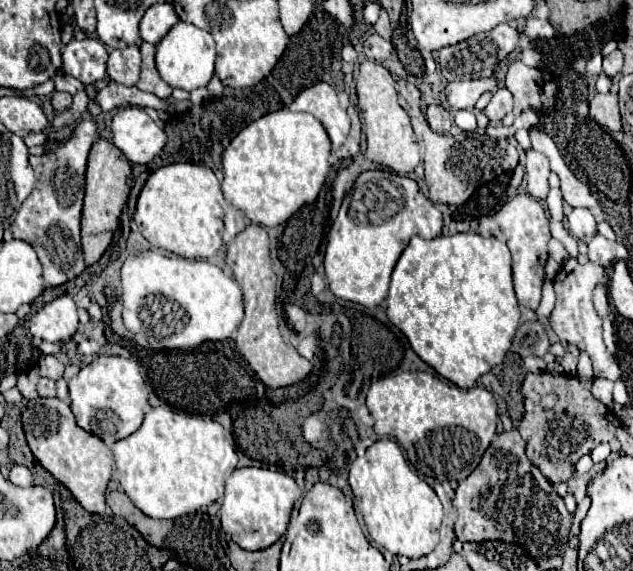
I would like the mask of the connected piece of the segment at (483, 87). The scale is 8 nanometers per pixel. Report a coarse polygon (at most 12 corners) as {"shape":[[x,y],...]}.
{"shape":[[467,79],[447,85],[453,109],[473,109],[485,93],[499,89],[499,79]]}

